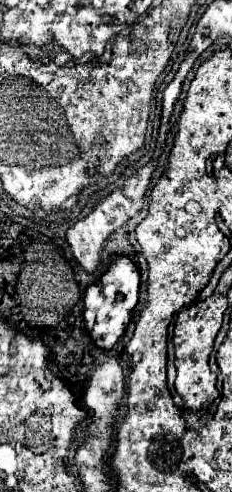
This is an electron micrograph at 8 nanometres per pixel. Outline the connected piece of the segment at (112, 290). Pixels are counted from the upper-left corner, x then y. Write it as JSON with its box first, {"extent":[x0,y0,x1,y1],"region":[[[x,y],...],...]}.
{"extent":[84,257,140,351],"region":[[[114,257],[110,269],[98,279],[98,283],[90,285],[86,289],[86,297],[84,297],[84,325],[86,331],[90,333],[92,343],[102,349],[102,351],[110,351],[120,337],[124,335],[126,327],[132,321],[132,311],[138,305],[138,293],[140,293],[140,273],[136,269],[136,265],[128,259],[128,257]]]}

